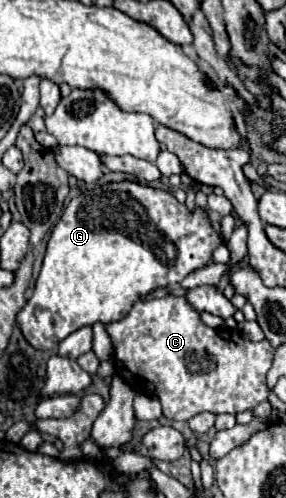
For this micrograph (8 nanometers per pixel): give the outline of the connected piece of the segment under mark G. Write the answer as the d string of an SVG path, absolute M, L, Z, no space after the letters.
M123 180L101 184L69 202L61 220L51 232L43 268L33 296L17 314L17 324L25 340L37 350L53 350L71 332L93 326L95 322L111 324L129 314L135 302L143 300L157 288L177 286L187 274L213 264L213 252L219 248L219 234L213 230L203 208L187 210L171 192L147 184Z

